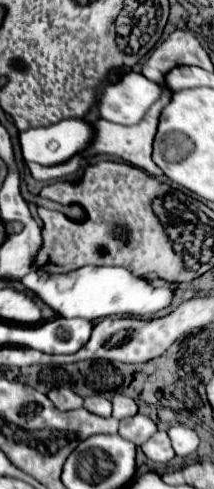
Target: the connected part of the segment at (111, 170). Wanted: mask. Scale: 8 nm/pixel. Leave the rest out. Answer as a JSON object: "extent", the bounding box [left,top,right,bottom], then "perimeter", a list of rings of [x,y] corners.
{"extent":[36,162,198,282],"perimeter":[[[98,162],[86,166],[80,180],[66,182],[58,180],[42,188],[40,196],[54,200],[62,206],[78,204],[84,210],[82,220],[70,220],[58,210],[48,210],[36,206],[44,226],[42,226],[42,246],[36,254],[36,270],[50,272],[70,272],[86,264],[92,266],[124,266],[136,276],[154,272],[166,282],[192,282],[198,272],[188,272],[182,258],[174,252],[170,238],[166,236],[160,220],[152,212],[152,198],[164,194],[166,184],[158,182],[154,176],[142,172],[124,162]]]}

